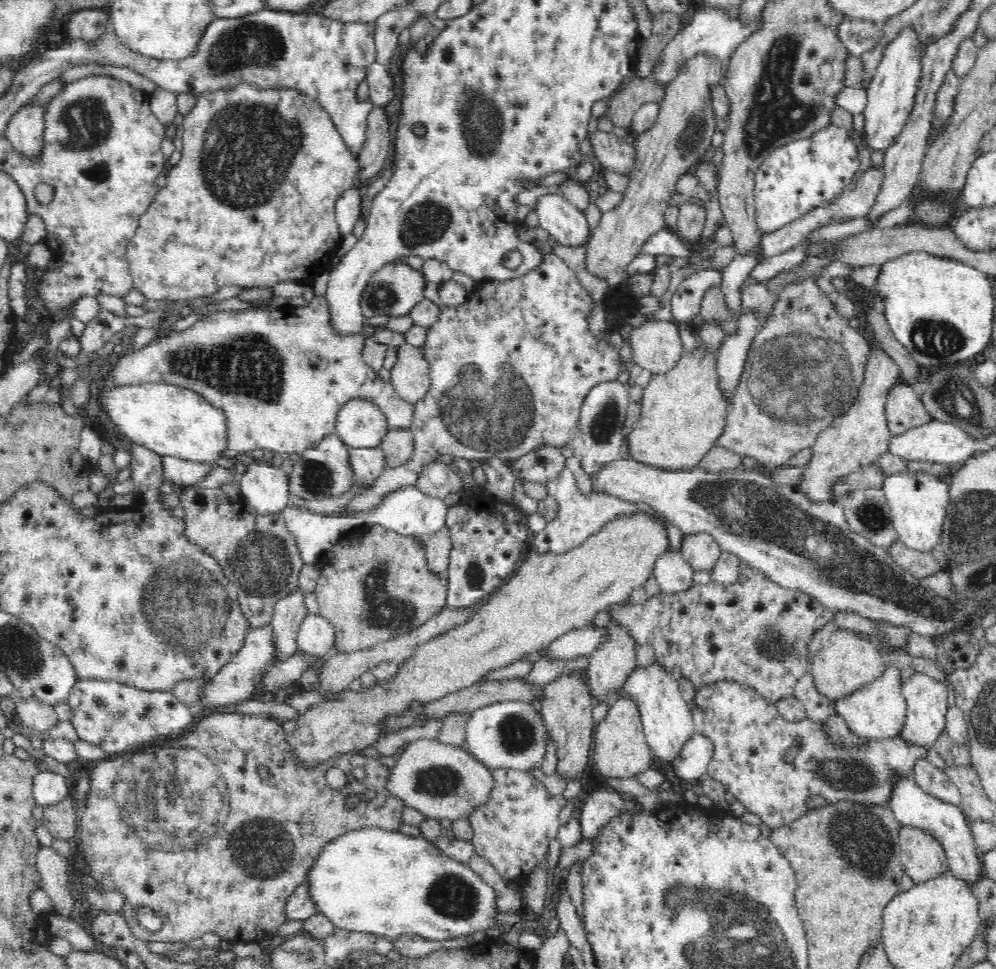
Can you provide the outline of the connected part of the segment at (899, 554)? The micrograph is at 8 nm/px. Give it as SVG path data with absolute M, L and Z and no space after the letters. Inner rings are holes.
M900 538L894 539L888 549L894 561L914 573L918 579L922 578L922 575L934 574L942 568L930 551L910 548Z

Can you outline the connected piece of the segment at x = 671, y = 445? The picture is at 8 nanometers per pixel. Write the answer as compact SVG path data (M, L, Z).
M700 335L695 339L696 346L692 350L682 348L674 366L663 373L653 373L643 388L640 416L634 430L628 434L630 449L638 462L673 470L690 470L699 464L722 434L733 392L722 387L718 367L721 345L708 343Z

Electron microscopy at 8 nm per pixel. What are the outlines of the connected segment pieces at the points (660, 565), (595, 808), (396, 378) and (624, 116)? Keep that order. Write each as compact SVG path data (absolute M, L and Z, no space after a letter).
M672 550L658 560L653 574L658 577L662 592L674 593L692 586L693 571L679 553Z
M594 790L591 794L585 795L586 801L577 819L580 825L579 842L588 842L593 839L602 823L617 813L622 807L631 805L628 799L622 799L621 794L616 790Z
M406 343L396 352L396 363L391 369L390 384L404 400L414 405L424 400L429 390L430 369L423 347L414 348Z
M638 73L633 76L610 103L608 119L616 128L627 128L630 131L634 114L648 102L660 105L665 96L665 84L656 76Z

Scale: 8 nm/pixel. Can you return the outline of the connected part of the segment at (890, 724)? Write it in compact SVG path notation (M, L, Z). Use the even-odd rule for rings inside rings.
M887 667L882 676L834 702L835 710L846 718L858 735L873 741L882 741L899 738L903 734L902 728L906 724L908 705L902 694L899 673L898 669Z

